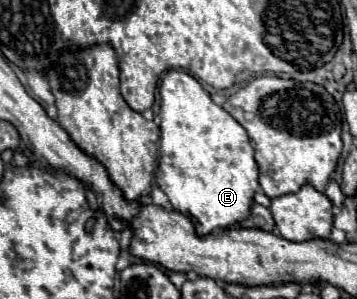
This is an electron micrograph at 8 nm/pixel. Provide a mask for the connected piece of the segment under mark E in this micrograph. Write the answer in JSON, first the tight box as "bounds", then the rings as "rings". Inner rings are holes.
{"bounds":[155,70,259,236],"rings":[[[169,70],[161,80],[161,110],[159,110],[159,158],[155,180],[157,186],[165,192],[171,206],[195,222],[199,236],[211,234],[215,228],[229,228],[237,222],[243,222],[249,216],[253,194],[259,188],[257,176],[259,168],[253,158],[255,150],[243,126],[231,118],[221,106],[217,106],[201,84],[183,70]]]}

